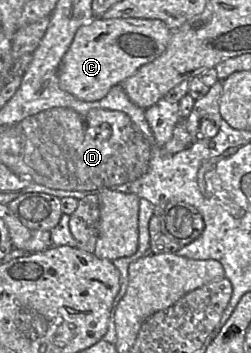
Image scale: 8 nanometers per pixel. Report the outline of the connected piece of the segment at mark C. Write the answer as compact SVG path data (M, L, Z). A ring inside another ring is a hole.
M92 18L85 25L79 27L64 54L59 67L60 88L82 101L98 101L102 99L109 90L133 75L142 65L154 60L166 48L172 30L158 19L140 18Z

